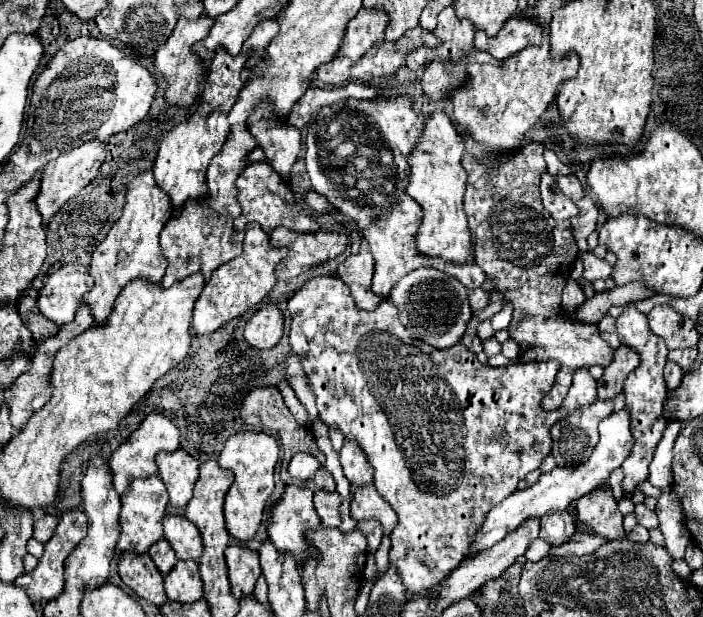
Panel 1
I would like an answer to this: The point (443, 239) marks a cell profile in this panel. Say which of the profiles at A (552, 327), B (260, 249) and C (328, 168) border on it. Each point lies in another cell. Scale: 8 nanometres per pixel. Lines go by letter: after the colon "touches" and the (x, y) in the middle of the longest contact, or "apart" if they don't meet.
A: touches (463, 199)
B: apart
C: touches (416, 201)

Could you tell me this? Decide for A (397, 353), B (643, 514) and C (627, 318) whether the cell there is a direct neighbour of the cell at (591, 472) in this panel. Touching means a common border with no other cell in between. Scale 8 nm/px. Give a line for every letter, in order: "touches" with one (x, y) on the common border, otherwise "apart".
A: touches (485, 517)
B: apart
C: touches (630, 433)

